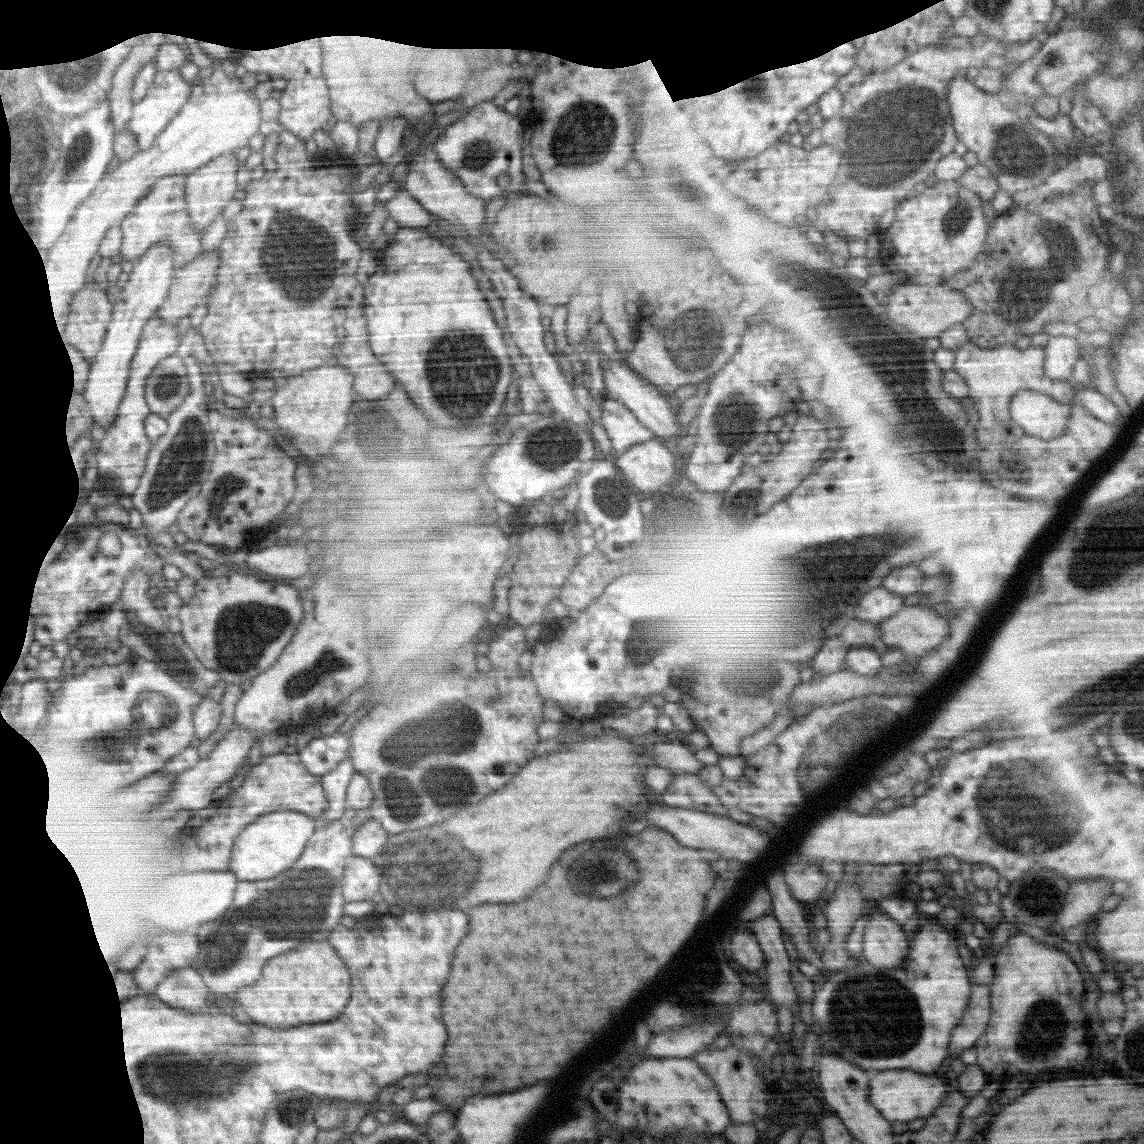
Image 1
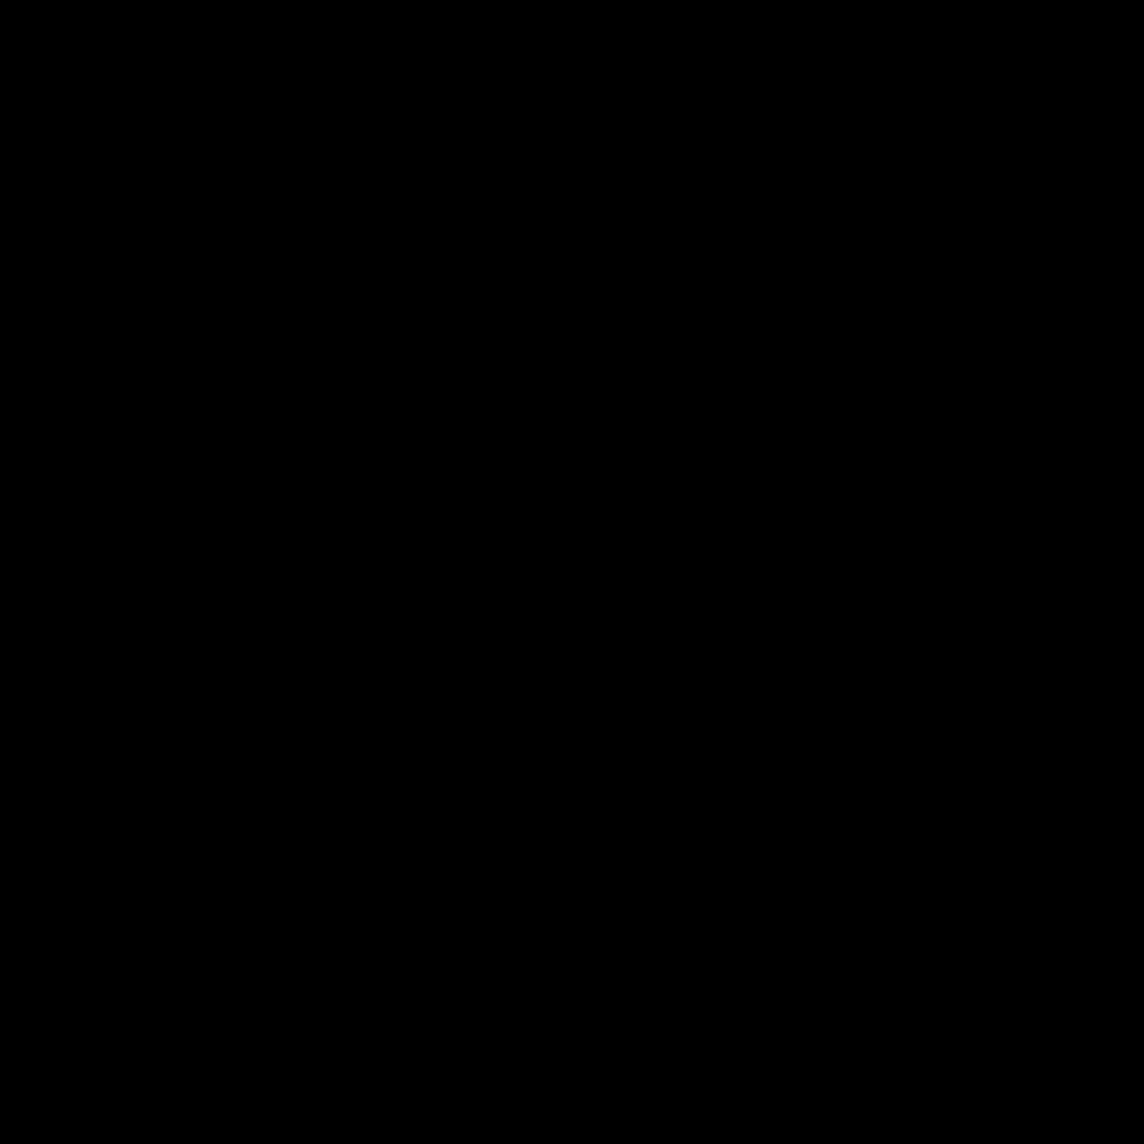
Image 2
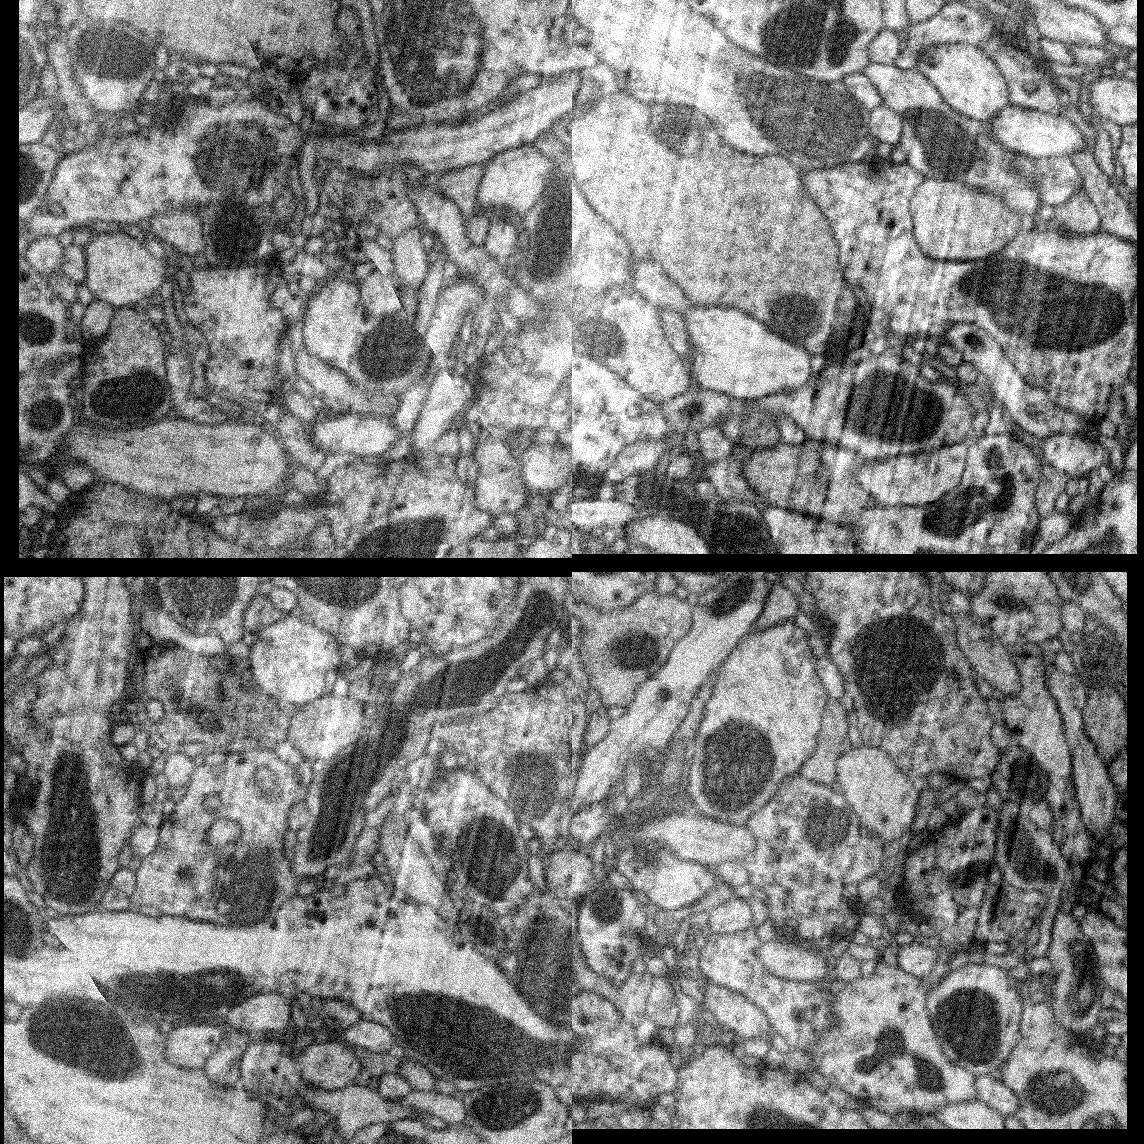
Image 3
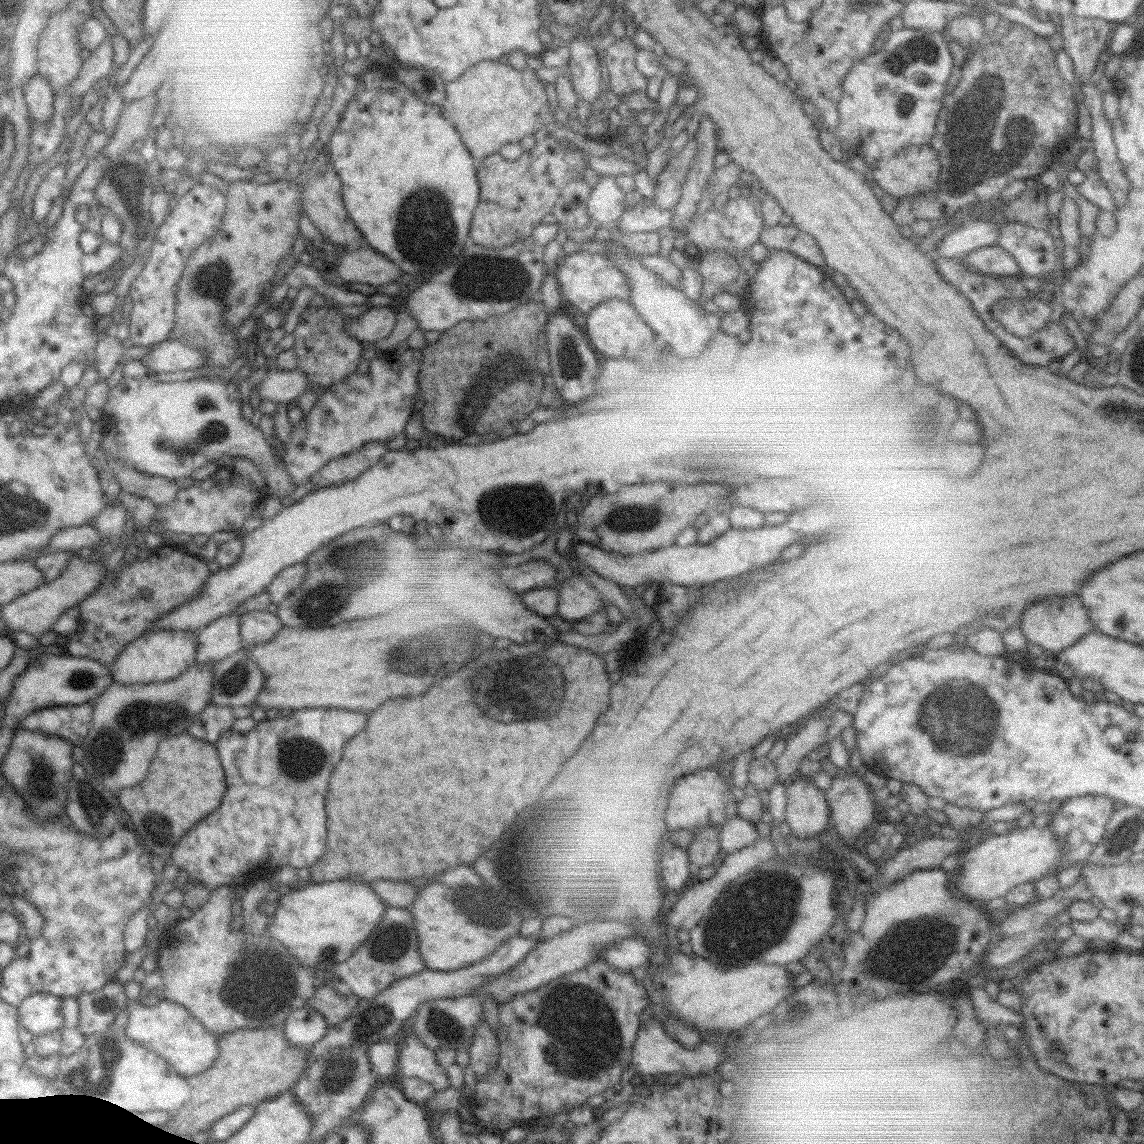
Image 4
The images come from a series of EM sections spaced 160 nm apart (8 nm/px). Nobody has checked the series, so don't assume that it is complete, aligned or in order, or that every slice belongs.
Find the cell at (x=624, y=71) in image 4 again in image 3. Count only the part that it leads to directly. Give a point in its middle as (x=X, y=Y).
(x=527, y=749)

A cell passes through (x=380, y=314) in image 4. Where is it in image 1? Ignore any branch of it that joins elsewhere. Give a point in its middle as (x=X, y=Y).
(x=466, y=506)

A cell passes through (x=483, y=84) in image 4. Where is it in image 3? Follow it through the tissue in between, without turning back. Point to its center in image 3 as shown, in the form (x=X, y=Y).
(x=621, y=649)

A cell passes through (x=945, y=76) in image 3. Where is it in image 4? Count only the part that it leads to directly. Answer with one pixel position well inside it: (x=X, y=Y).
(x=157, y=656)

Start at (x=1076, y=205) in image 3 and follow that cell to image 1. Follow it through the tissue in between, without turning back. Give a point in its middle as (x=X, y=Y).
(x=185, y=990)

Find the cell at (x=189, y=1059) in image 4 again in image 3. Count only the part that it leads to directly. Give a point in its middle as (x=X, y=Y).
(x=916, y=480)

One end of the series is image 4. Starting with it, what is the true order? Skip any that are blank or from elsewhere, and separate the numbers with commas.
4, 1, 3

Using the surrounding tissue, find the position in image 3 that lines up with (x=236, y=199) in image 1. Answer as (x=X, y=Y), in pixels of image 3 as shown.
(x=949, y=594)

